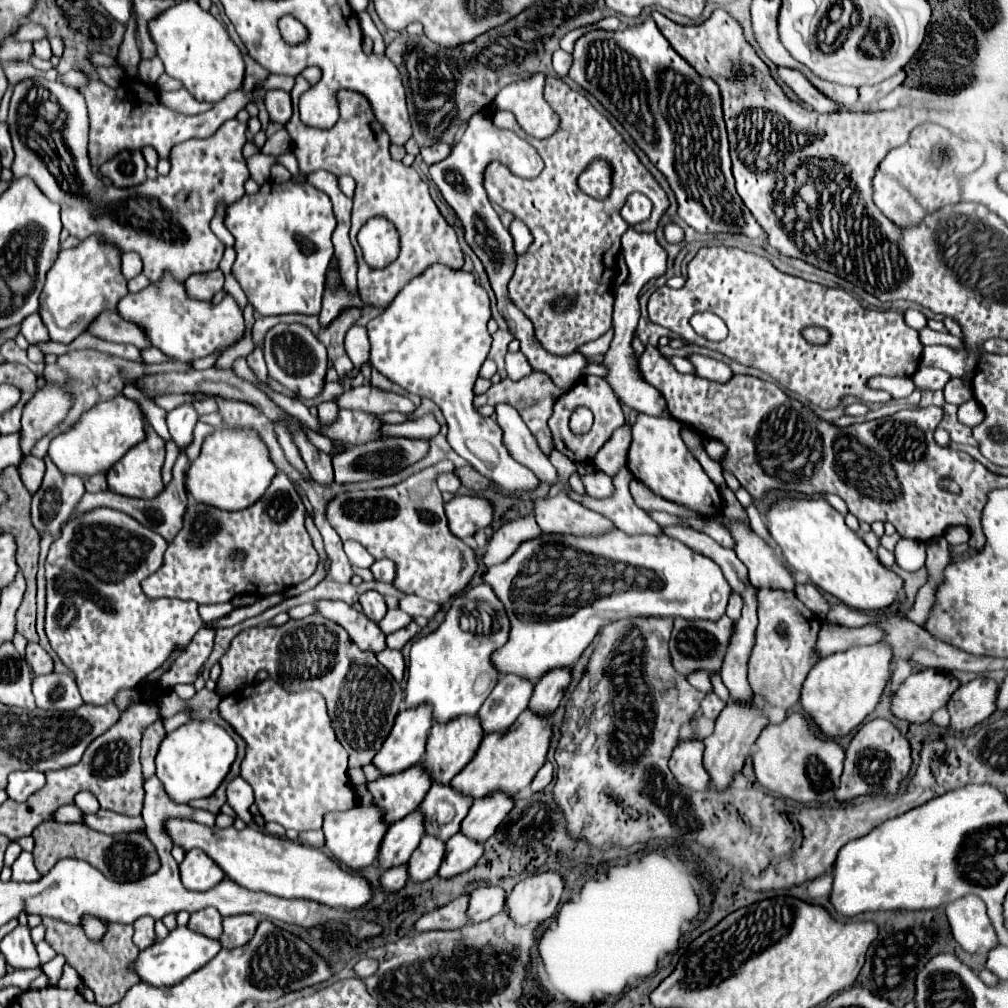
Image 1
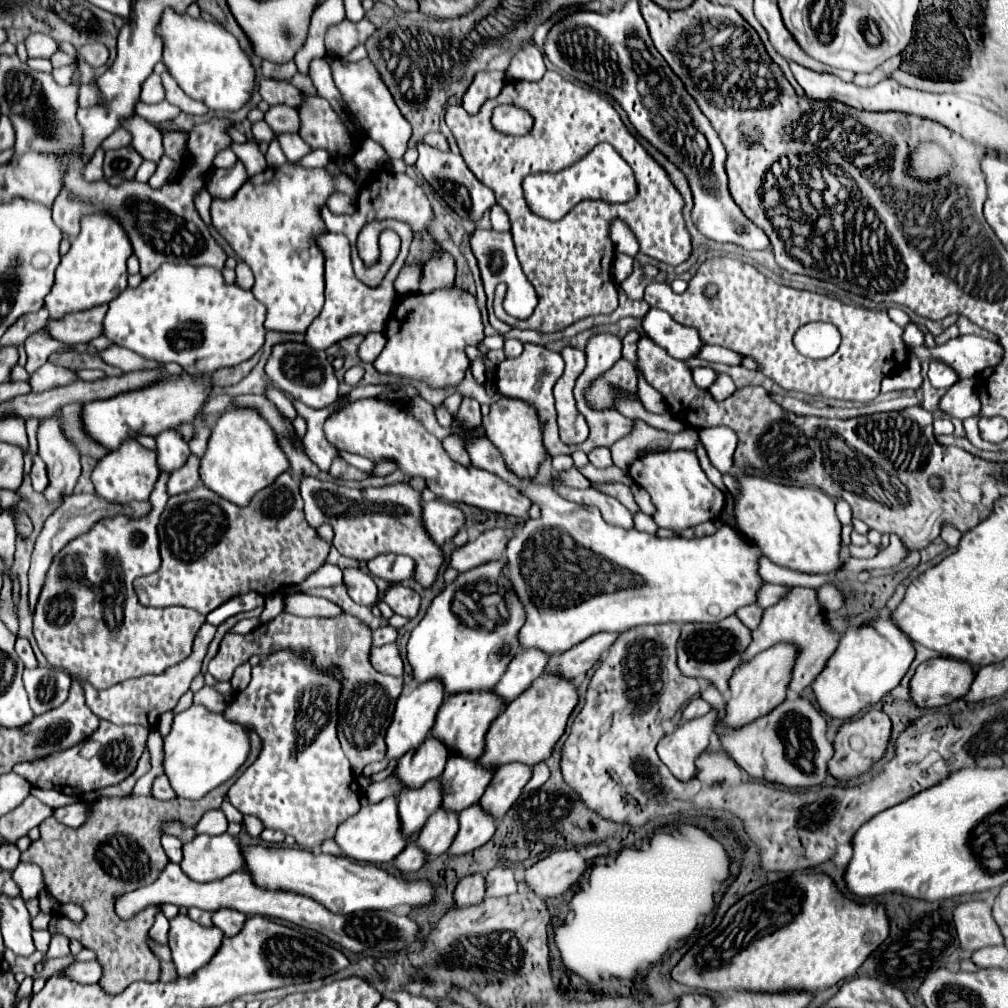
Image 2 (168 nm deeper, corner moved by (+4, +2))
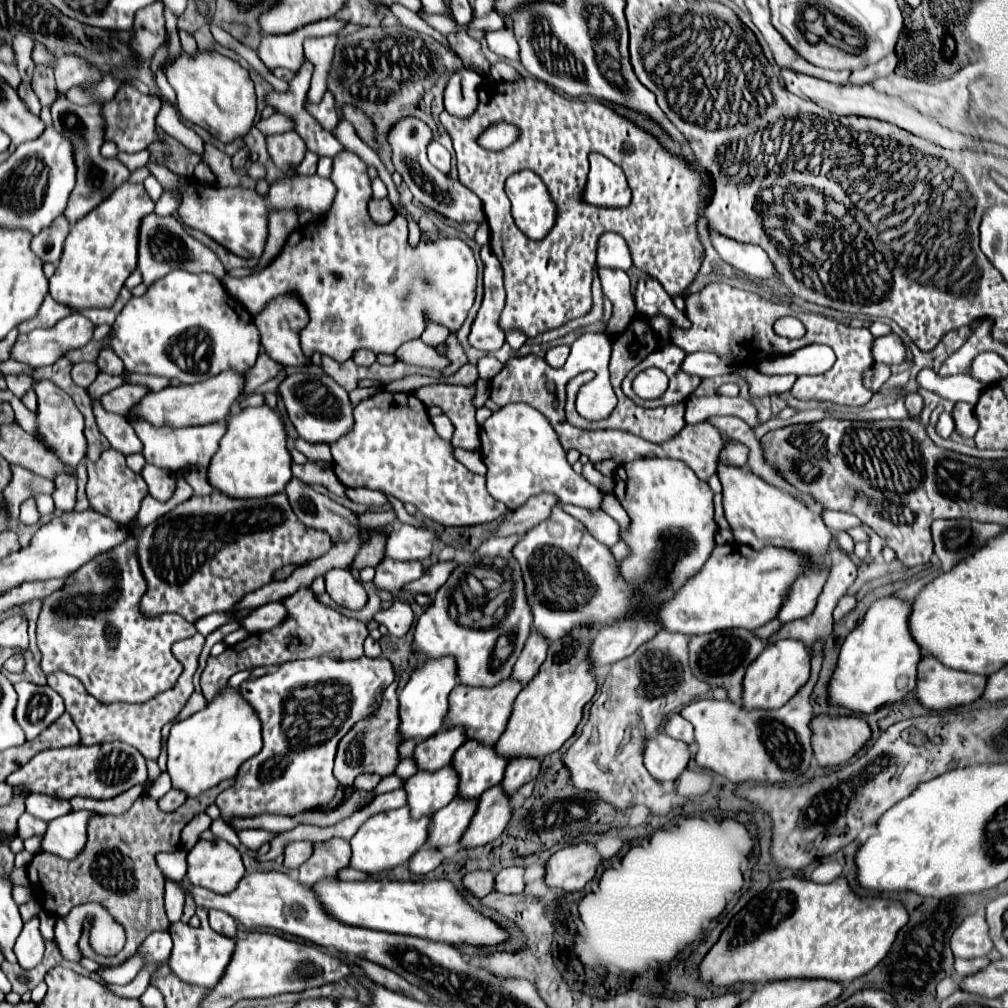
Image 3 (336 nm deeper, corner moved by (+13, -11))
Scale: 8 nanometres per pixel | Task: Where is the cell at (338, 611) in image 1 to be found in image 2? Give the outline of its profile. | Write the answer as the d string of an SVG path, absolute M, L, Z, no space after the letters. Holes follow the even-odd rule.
M298 592L298 594L286 596L286 612L294 614L294 616L318 616L318 614L324 616L326 614L330 618L330 616L342 614L344 610L326 598Z

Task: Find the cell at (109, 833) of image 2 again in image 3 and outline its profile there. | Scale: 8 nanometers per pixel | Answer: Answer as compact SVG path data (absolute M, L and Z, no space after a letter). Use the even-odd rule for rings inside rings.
M229 781L209 789L209 793L203 793L201 797L191 797L171 813L161 811L153 797L141 795L123 815L95 815L87 827L87 845L73 861L65 861L53 853L37 853L33 857L27 867L27 877L35 899L58 917L65 917L75 905L89 901L97 901L107 907L109 913L125 927L127 943L115 957L105 959L105 963L113 967L125 963L149 933L169 929L171 925L163 905L165 875L157 867L155 855L179 849L183 827L197 813L205 811L205 807L211 805L227 785Z

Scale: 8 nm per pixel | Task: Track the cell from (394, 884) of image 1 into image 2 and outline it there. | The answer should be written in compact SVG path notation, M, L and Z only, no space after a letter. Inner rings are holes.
M410 842L410 844L394 858L394 866L396 866L400 872L416 872L424 862L426 862L426 856L424 856L424 852L422 852L414 842Z

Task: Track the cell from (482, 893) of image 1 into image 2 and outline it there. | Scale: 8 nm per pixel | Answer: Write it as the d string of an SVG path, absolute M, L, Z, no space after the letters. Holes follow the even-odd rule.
M494 868L486 874L486 896L510 896L516 888L514 870L510 868Z

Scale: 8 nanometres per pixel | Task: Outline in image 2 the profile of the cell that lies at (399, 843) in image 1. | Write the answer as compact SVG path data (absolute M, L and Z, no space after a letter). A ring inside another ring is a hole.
M438 780L426 782L418 790L402 790L398 794L398 812L400 812L400 828L404 838L412 838L426 820L440 808L442 792L438 788Z

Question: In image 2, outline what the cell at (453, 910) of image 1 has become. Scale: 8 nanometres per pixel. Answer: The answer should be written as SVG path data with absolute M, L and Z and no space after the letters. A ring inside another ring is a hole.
M472 874L460 880L454 890L454 908L468 908L470 904L478 904L484 898L484 876Z

